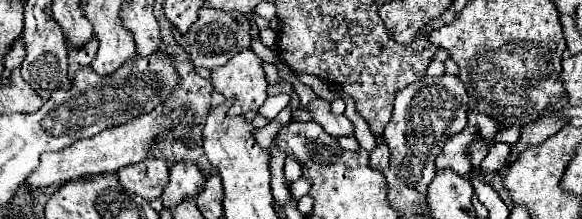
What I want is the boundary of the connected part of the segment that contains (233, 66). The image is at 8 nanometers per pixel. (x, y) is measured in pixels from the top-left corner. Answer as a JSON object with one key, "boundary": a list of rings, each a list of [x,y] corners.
{"boundary":[[[241,49],[223,67],[213,69],[211,83],[219,93],[235,99],[229,115],[243,115],[255,111],[267,99],[263,61],[251,49]]]}

